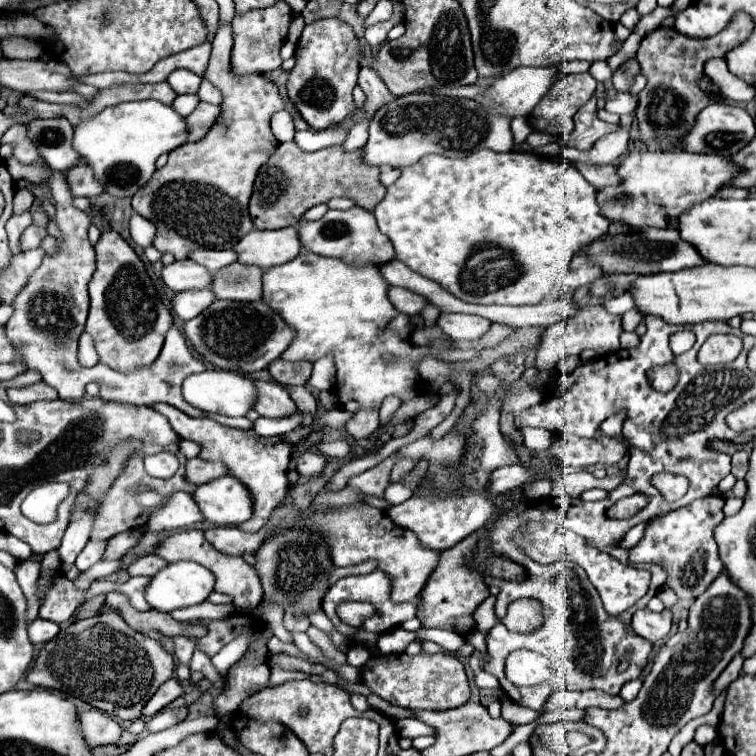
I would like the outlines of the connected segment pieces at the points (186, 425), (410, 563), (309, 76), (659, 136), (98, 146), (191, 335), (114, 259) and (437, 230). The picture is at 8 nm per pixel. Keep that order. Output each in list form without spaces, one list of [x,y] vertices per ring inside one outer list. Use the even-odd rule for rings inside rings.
[[[154,403],[152,407],[170,421],[172,429],[182,439],[190,439],[190,441],[196,441],[202,445],[202,453],[200,453],[202,459],[222,461],[224,465],[228,465],[230,475],[238,477],[250,489],[250,495],[254,499],[254,519],[238,525],[240,531],[260,531],[260,527],[270,523],[270,515],[272,515],[274,507],[278,507],[286,499],[288,487],[290,487],[286,475],[286,461],[291,459],[292,445],[286,439],[282,439],[282,436],[264,439],[264,437],[256,435],[252,429],[250,431],[232,429],[232,427],[220,425],[208,417],[194,419],[194,417],[188,417],[186,413],[182,413],[180,409],[166,405],[166,403]]]
[[[368,503],[338,507],[334,511],[310,509],[306,527],[324,535],[324,541],[330,545],[330,555],[336,567],[346,567],[346,565],[362,563],[366,559],[376,559],[378,569],[386,571],[392,577],[392,599],[400,603],[414,601],[420,595],[426,579],[434,571],[434,565],[438,565],[438,559],[442,553],[436,549],[422,547],[418,543],[418,537],[410,533],[408,529],[394,525],[394,531],[392,531],[390,517]]]
[[[320,19],[306,25],[296,45],[296,65],[288,77],[288,97],[312,129],[344,123],[356,111],[352,89],[360,69],[360,45],[352,27],[340,19]]]
[[[738,13],[730,19],[728,27],[722,29],[720,35],[706,37],[706,39],[692,39],[672,27],[658,27],[648,33],[640,41],[640,49],[636,53],[640,73],[648,79],[646,87],[638,95],[636,107],[636,123],[640,129],[640,141],[650,151],[680,151],[678,143],[686,137],[686,131],[694,125],[698,111],[716,103],[720,97],[698,87],[698,79],[704,77],[704,63],[714,57],[726,57],[728,51],[744,43],[754,29],[754,21],[746,13]]]
[[[132,101],[132,103],[120,103],[114,107],[106,107],[100,115],[94,119],[88,119],[80,123],[74,129],[74,149],[86,159],[86,163],[94,169],[96,179],[102,181],[106,187],[106,193],[116,197],[132,197],[140,187],[148,183],[156,169],[156,159],[162,153],[170,153],[172,149],[184,145],[188,141],[188,125],[186,117],[174,111],[174,107],[164,105],[160,101]]]
[[[216,301],[202,315],[186,321],[184,333],[194,349],[212,365],[238,373],[252,373],[266,369],[278,359],[294,339],[294,329],[262,301],[240,303],[240,301]]]
[[[116,231],[102,233],[96,243],[98,267],[88,285],[90,289],[90,315],[86,331],[92,335],[100,363],[116,371],[134,371],[148,367],[158,359],[166,331],[172,325],[168,307],[158,299],[152,279],[134,249]]]
[[[482,149],[476,151],[474,155],[468,155],[464,159],[450,159],[444,155],[426,155],[426,159],[410,165],[410,167],[402,167],[400,169],[402,175],[396,183],[392,183],[388,187],[386,197],[382,199],[382,203],[376,205],[374,215],[378,219],[378,227],[384,235],[390,237],[394,251],[396,251],[396,259],[400,259],[402,263],[406,263],[412,271],[440,283],[446,291],[450,291],[454,297],[466,301],[466,303],[482,303],[482,305],[536,305],[540,301],[544,301],[554,283],[560,279],[560,275],[568,269],[572,257],[586,247],[586,243],[592,243],[594,239],[602,237],[608,231],[610,219],[606,219],[600,213],[600,205],[596,201],[596,193],[598,189],[594,185],[590,185],[578,171],[574,165],[570,165],[566,159],[562,157],[546,157],[542,159],[540,155],[534,155],[532,151],[522,153],[522,151],[512,151],[512,153],[496,153],[490,149]]]

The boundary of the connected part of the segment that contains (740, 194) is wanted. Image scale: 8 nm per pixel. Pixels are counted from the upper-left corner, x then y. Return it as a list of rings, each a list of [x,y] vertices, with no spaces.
[[[724,187],[716,193],[716,197],[722,197],[722,199],[744,199],[748,197],[748,191],[746,189],[738,189],[738,187]]]

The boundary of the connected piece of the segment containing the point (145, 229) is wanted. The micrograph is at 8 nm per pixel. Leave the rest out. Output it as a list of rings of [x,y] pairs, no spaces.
[[[134,213],[132,219],[130,219],[130,235],[132,239],[140,245],[140,247],[150,247],[152,241],[154,241],[154,235],[156,235],[156,229],[154,229],[154,223],[150,223],[148,219],[144,219],[142,215]]]

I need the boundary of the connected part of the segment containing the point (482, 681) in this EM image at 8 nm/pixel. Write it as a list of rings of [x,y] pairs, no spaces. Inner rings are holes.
[[[476,669],[476,685],[480,689],[496,689],[500,691],[500,685],[498,685],[498,679],[490,673],[486,673],[484,669]]]

